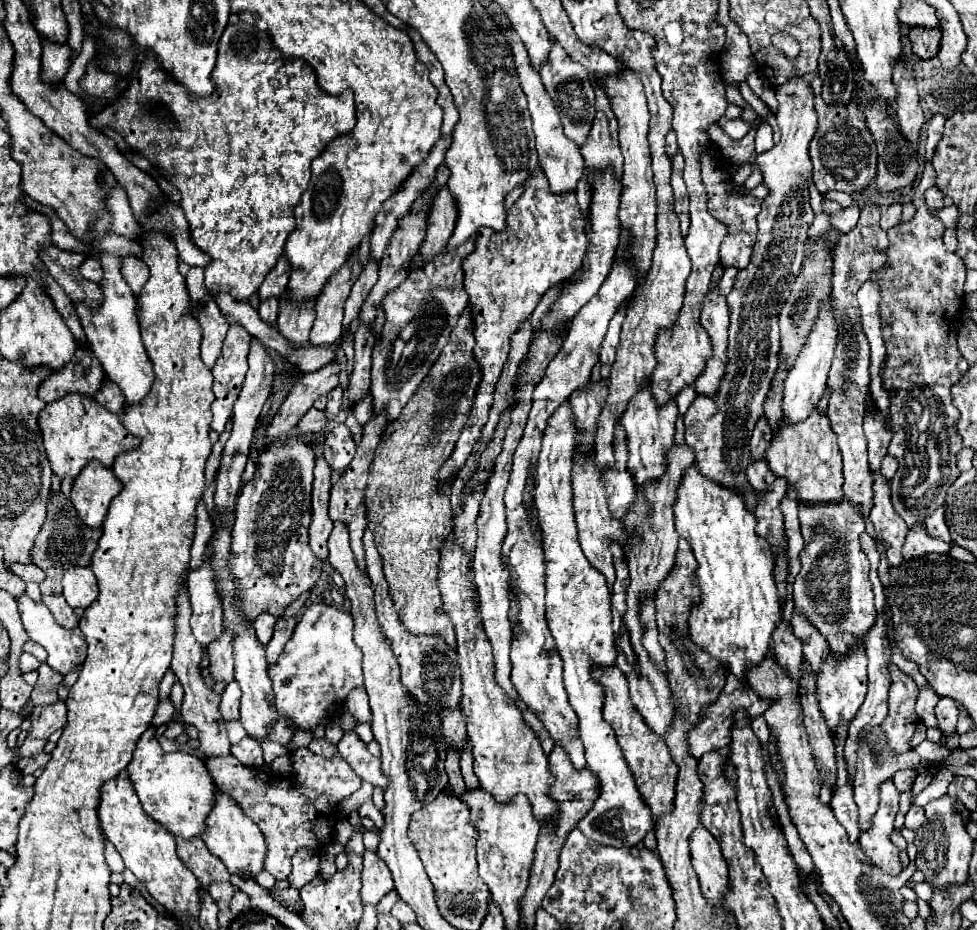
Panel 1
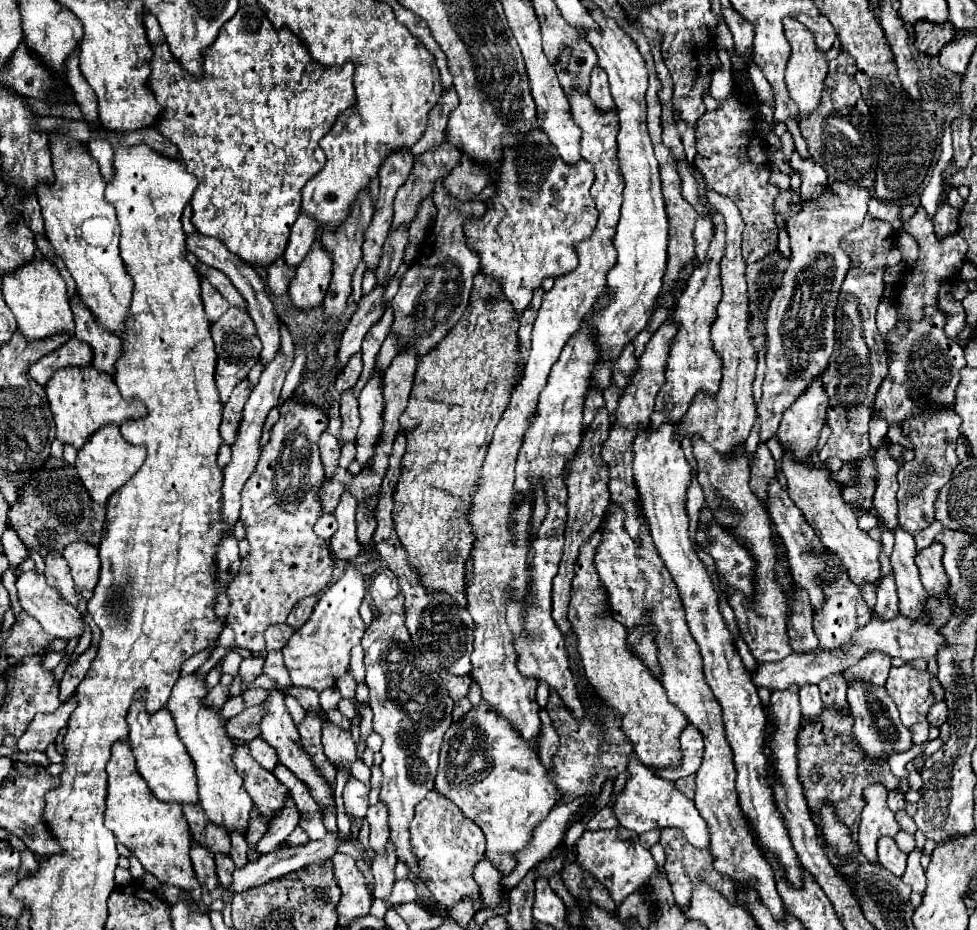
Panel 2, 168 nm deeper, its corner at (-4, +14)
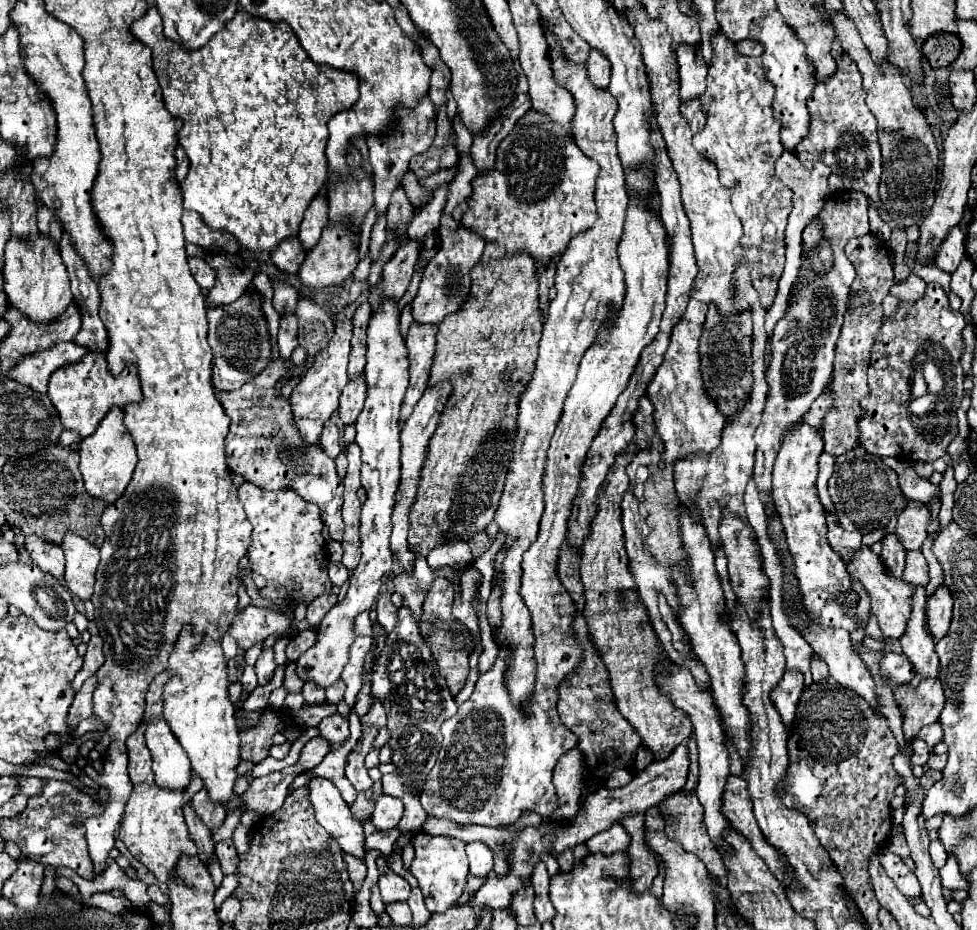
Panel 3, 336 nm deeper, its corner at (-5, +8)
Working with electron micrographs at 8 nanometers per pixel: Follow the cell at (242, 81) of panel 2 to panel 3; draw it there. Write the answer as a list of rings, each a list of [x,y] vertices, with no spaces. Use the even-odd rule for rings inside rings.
[[[149,7],[149,11],[131,25],[131,33],[143,43],[143,45],[151,45],[153,51],[153,69],[155,75],[161,83],[163,89],[163,101],[167,111],[183,121],[181,131],[177,133],[179,137],[179,145],[185,149],[191,165],[189,165],[189,173],[185,177],[185,181],[181,183],[181,191],[183,191],[183,207],[189,211],[197,211],[201,215],[201,219],[205,221],[205,225],[209,229],[215,231],[227,231],[231,233],[239,245],[243,249],[249,251],[273,251],[281,241],[285,239],[293,239],[297,237],[301,219],[305,209],[309,207],[311,199],[323,189],[325,179],[327,179],[327,157],[325,157],[325,145],[327,145],[327,121],[335,115],[341,113],[349,107],[353,107],[353,103],[359,99],[359,79],[357,75],[349,73],[349,71],[339,71],[333,69],[329,65],[317,65],[309,59],[309,55],[305,53],[305,49],[299,45],[299,39],[295,37],[293,31],[289,31],[291,27],[287,23],[269,23],[261,17],[253,17],[247,15],[245,11],[239,11],[229,23],[225,23],[225,29],[219,31],[203,49],[197,51],[185,51],[181,45],[171,43],[169,39],[163,37],[163,25],[161,25],[161,15],[157,11],[157,7]]]

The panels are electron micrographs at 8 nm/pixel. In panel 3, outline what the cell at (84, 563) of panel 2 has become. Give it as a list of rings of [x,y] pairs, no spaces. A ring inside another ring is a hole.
[[[75,533],[65,535],[61,549],[67,561],[65,567],[67,589],[79,599],[89,599],[93,595],[95,571],[99,565],[99,549]]]

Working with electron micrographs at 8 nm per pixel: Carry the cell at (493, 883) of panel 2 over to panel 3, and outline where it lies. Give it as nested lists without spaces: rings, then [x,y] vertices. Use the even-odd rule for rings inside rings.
[[[469,843],[467,855],[471,863],[471,875],[487,877],[493,871],[493,853],[483,843]]]

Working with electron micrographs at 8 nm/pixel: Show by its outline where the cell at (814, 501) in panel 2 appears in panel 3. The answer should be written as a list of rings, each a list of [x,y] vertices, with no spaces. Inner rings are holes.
[[[861,545],[861,549],[853,551],[853,555],[847,561],[847,569],[851,579],[859,581],[863,585],[863,589],[867,591],[869,599],[871,599],[871,613],[877,617],[877,623],[883,631],[885,637],[889,639],[899,639],[905,633],[905,621],[911,613],[911,595],[913,595],[913,585],[905,583],[903,579],[897,579],[895,575],[889,575],[889,571],[885,571],[885,567],[881,567],[881,555],[873,553],[871,547]]]

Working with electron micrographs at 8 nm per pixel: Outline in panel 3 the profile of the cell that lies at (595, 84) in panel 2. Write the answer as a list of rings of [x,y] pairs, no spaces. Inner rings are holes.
[[[591,49],[591,55],[589,55],[587,75],[597,89],[607,89],[609,77],[611,77],[611,67],[609,67],[609,61],[595,49]]]

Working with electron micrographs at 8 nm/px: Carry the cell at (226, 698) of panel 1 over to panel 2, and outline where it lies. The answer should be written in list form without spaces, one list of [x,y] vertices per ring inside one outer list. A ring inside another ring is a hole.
[[[260,655],[246,657],[240,665],[240,679],[254,681],[258,675],[262,675],[262,667],[264,667],[264,657],[260,657]]]

